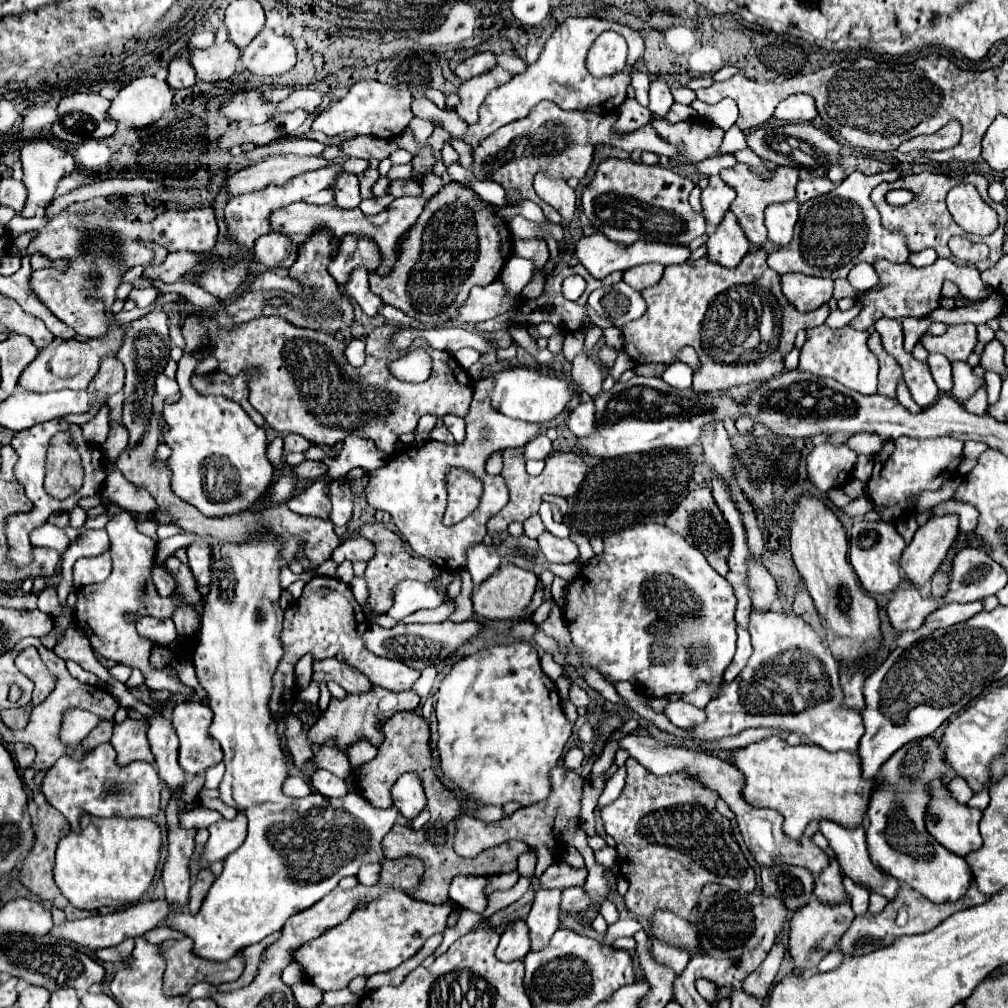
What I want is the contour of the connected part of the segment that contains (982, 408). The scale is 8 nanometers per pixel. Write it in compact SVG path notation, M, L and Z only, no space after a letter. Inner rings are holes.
M986 387L978 389L976 395L972 395L964 405L966 405L966 409L970 409L972 413L986 415L986 407L988 407L988 401L986 401Z

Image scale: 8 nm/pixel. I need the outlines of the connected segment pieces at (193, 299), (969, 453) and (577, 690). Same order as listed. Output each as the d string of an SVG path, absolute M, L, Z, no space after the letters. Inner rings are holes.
M150 279L150 283L154 285L154 287L158 287L160 291L164 291L164 293L170 293L170 291L176 291L176 293L180 293L182 297L186 297L190 303L194 303L196 307L202 307L202 309L212 309L212 307L216 307L218 305L218 299L216 297L212 297L208 291L204 291L202 287L198 287L196 283L188 283L188 281L176 281L176 283L172 283L172 285L166 285L166 283L162 283L162 281L154 281L154 279Z
M966 441L964 445L964 455L966 457L972 457L972 459L978 459L982 451L986 451L988 447L984 443L978 443L978 441Z
M574 683L572 689L570 689L570 699L572 699L572 703L574 703L576 707L588 707L588 703L590 703L586 691L584 691L582 687L578 687L576 683Z

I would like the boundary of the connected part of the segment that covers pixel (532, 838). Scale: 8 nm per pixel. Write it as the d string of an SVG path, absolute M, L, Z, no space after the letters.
M556 767L550 773L552 779L552 793L548 799L532 805L532 807L522 807L518 809L514 815L494 821L494 823L484 823L478 821L470 815L460 815L458 823L456 823L456 837L454 837L454 851L462 857L476 857L478 853L482 853L484 849L496 847L500 843L506 841L524 841L526 845L536 849L536 875L537 878L557 860L559 852L556 850L559 840L570 819L578 819L580 817L580 799L582 799L582 791L584 791L584 777L580 777L578 773L566 769L566 767Z

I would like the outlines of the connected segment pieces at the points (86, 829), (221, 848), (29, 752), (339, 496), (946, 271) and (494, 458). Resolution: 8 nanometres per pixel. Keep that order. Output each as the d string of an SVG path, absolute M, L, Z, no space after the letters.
M82 815L82 831L70 831L56 849L54 879L62 895L78 909L126 907L142 899L160 859L162 833L152 819L98 819Z
M236 815L232 821L220 819L218 823L212 823L208 827L210 837L204 845L204 853L200 857L200 867L210 869L212 863L222 861L226 855L236 851L238 845L246 839L246 817Z
M16 743L14 753L16 753L16 761L18 761L18 765L22 769L26 769L26 767L30 767L34 763L34 757L36 757L34 747L26 747L24 743Z
M330 481L328 497L332 501L330 521L334 525L346 525L352 518L354 507L354 491L346 481Z
M938 259L934 265L916 269L908 263L874 263L874 271L878 273L878 283L880 287L870 289L870 291L854 291L848 281L838 279L834 281L834 299L842 297L854 297L862 303L860 313L850 321L850 327L854 329L868 329L872 327L880 317L890 317L890 319L904 319L904 317L926 317L940 305L940 287L946 279L954 281L960 289L960 293L970 299L970 301L982 301L986 299L992 289L986 287L980 279L980 273L974 267L958 267L950 259Z
M493 453L486 462L486 473L488 475L499 475L503 468L502 453Z

